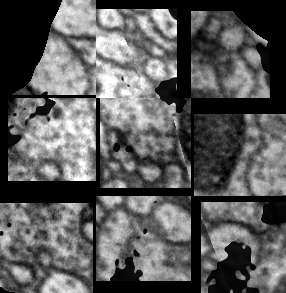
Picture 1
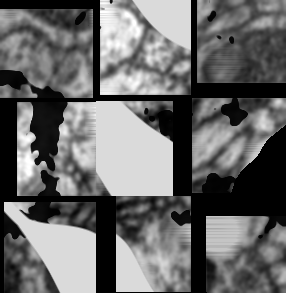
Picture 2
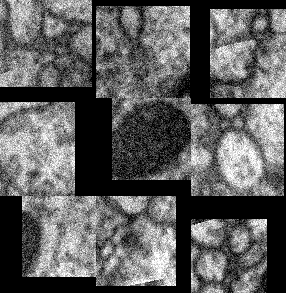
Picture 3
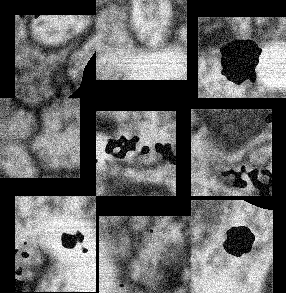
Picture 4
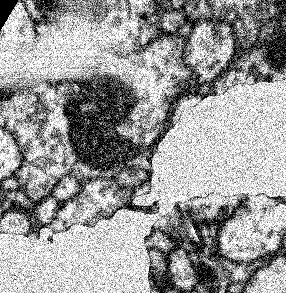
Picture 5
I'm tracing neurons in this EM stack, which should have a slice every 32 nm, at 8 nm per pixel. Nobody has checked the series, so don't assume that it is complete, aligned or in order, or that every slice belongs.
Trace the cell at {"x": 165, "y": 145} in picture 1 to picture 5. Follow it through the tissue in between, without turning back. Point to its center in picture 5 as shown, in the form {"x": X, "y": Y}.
{"x": 99, "y": 204}

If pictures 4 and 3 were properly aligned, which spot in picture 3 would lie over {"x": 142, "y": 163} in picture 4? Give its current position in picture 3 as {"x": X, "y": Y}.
{"x": 20, "y": 115}

